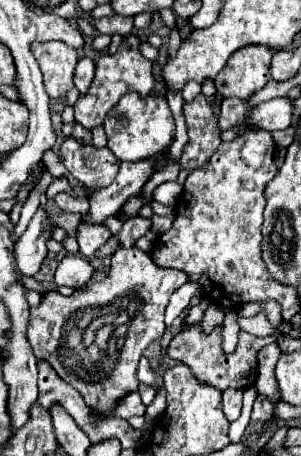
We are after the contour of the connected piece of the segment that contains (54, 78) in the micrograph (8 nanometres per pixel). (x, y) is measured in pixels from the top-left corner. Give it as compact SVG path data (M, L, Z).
M63 41L33 43L31 51L41 67L45 91L51 99L61 99L73 87L73 73L79 61L79 55L73 47Z

